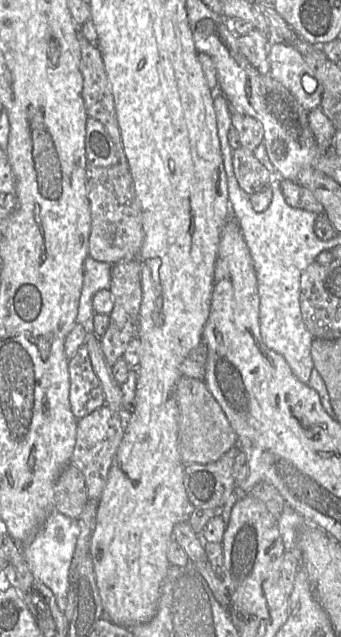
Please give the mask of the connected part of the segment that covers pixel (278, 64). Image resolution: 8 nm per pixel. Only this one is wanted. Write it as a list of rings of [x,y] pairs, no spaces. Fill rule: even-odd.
[[[272,42],[268,56],[271,76],[288,89],[306,111],[319,108],[323,92],[322,86],[318,83],[316,90],[312,93],[307,93],[303,88],[301,77],[305,74],[315,76],[315,73],[300,52],[292,44]]]

